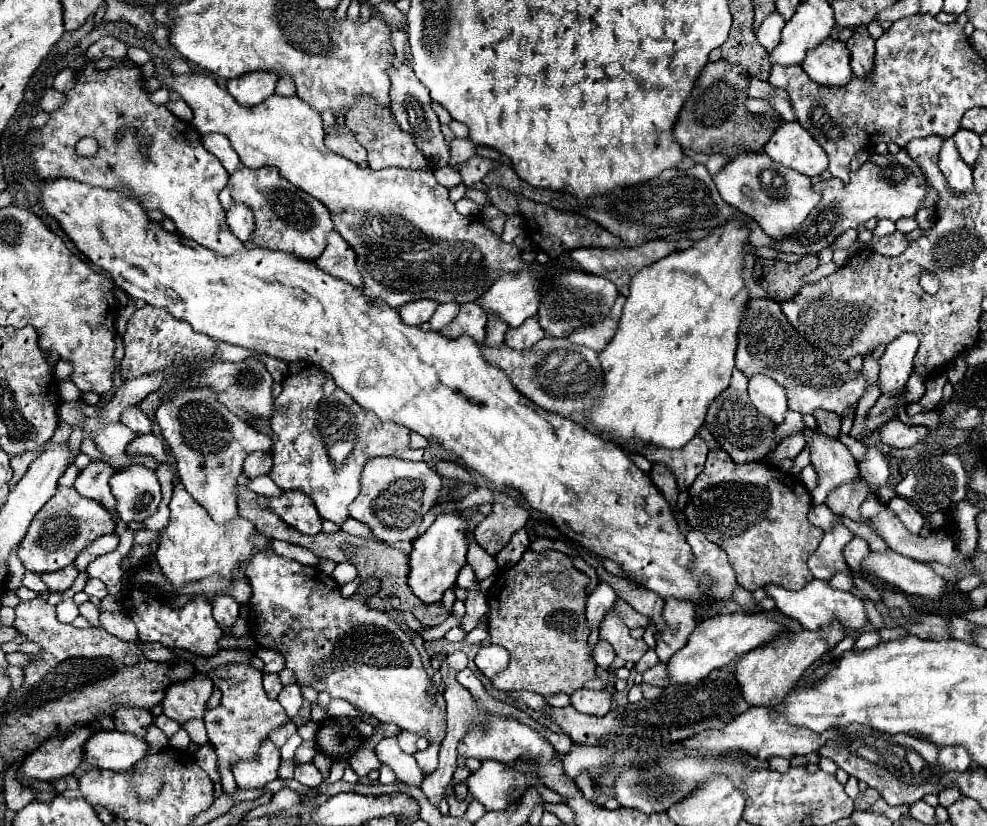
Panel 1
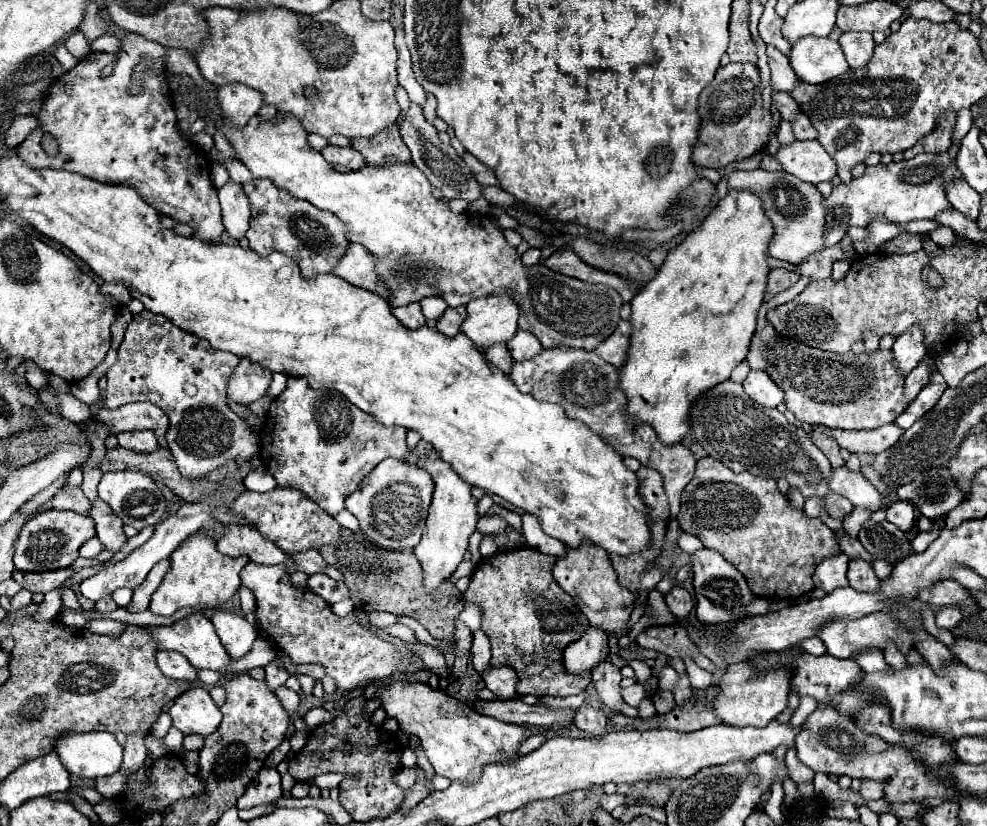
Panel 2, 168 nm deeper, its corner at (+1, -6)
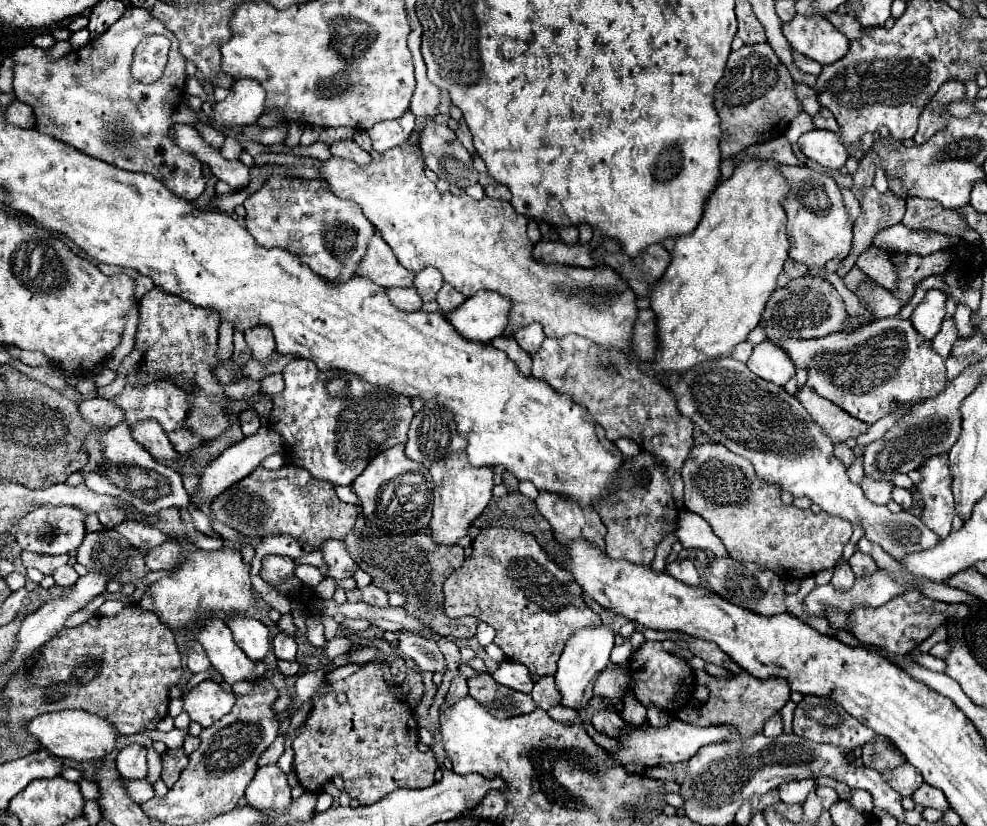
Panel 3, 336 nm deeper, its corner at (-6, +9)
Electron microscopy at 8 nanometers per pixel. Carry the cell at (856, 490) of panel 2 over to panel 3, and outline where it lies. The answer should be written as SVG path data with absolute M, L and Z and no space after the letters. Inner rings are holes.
M865 475L865 479L861 481L861 489L865 493L867 499L871 499L873 503L877 505L885 505L889 499L891 499L891 493L893 493L893 483L889 481L877 481L869 475Z

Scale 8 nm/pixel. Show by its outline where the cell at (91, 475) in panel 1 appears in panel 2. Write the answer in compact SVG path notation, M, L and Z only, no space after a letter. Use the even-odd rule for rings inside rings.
M100 498L92 504L92 518L96 522L96 534L104 548L110 552L118 552L128 540L126 534L122 532L122 520Z

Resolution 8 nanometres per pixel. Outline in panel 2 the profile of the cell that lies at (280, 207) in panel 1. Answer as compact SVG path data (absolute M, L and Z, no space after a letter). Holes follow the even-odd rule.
M250 180L244 184L244 192L252 204L250 228L246 238L250 248L260 256L270 252L282 252L298 262L302 274L312 278L316 274L328 274L348 250L348 238L344 236L344 224L332 214L318 210L310 202L294 198L290 192L276 188L270 180Z

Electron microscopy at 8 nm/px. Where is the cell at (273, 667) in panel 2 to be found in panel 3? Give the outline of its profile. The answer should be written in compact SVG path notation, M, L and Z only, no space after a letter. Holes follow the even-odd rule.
M279 633L273 639L273 653L277 659L285 659L285 661L295 661L295 653L297 653L297 643L293 637Z

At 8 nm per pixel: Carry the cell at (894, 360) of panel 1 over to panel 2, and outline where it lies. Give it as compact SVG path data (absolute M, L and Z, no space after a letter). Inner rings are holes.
M914 324L904 334L900 334L892 350L894 350L894 362L898 364L900 370L904 370L906 374L914 370L918 362L924 358L924 354L928 352L924 348L924 332L920 324Z

